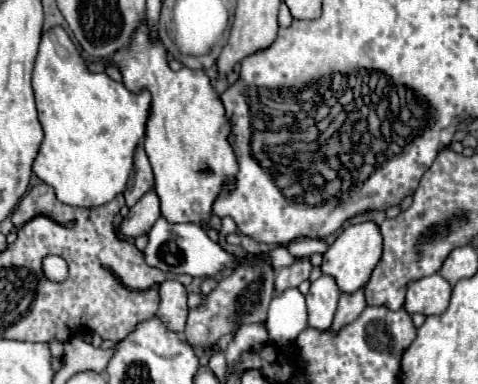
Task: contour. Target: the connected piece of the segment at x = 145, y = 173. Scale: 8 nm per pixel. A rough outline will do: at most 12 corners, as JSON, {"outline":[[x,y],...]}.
{"outline":[[143,145],[135,149],[133,179],[123,197],[133,207],[153,189],[153,171]]}

